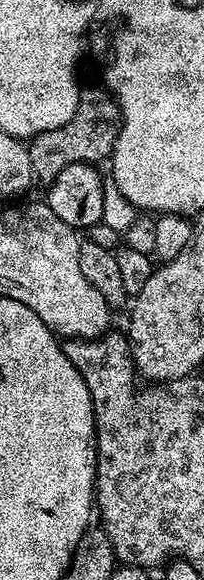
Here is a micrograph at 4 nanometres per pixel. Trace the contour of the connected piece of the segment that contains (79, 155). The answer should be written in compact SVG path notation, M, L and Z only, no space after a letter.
M84 88L80 92L76 113L64 126L30 138L27 151L36 182L49 183L57 179L57 175L61 175L61 171L65 171L65 167L73 163L95 165L110 158L112 151L115 150L121 124L119 105L106 88L98 88Z

